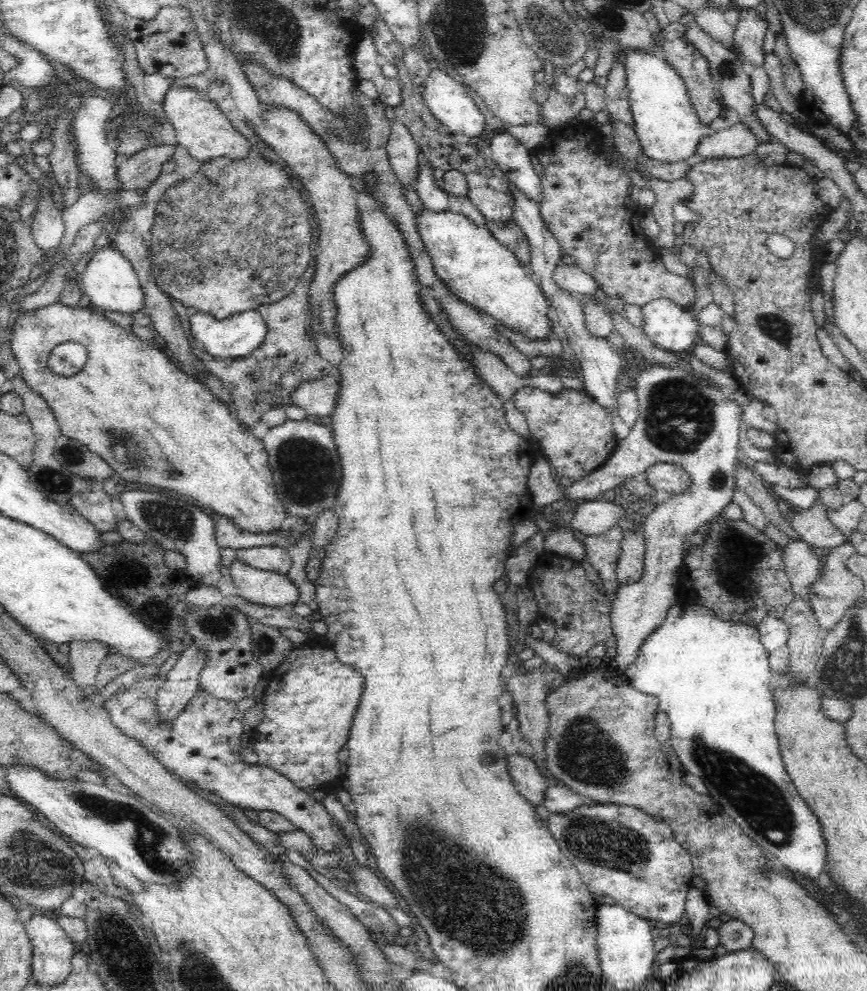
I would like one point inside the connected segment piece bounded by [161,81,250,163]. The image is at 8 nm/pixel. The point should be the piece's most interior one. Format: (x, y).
(200, 126)

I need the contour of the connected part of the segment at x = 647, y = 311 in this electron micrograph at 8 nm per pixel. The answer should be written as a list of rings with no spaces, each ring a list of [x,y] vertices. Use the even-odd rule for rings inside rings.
[[[658,299],[648,302],[642,306],[644,333],[647,340],[657,348],[672,353],[691,351],[698,340],[698,331],[701,329],[699,321],[696,321],[691,309],[682,308],[670,299]]]

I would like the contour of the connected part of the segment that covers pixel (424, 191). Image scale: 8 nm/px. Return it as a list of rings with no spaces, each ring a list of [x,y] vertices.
[[[420,154],[419,173],[414,182],[414,189],[419,195],[424,208],[438,214],[438,212],[450,212],[446,192],[436,184],[432,175],[433,167],[428,164]]]

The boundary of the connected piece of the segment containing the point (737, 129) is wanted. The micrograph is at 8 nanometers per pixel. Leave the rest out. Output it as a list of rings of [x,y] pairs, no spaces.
[[[735,123],[712,136],[702,137],[691,162],[746,156],[754,153],[758,145],[758,137],[748,127],[744,127],[742,123]]]

